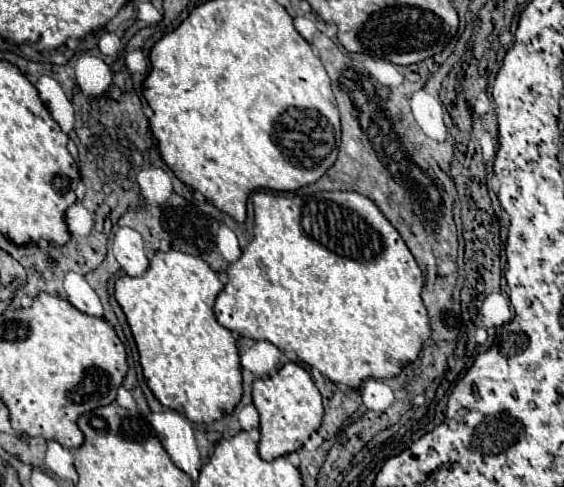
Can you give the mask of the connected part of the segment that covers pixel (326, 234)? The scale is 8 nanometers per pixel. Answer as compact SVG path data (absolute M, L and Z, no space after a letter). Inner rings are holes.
M255 192L253 194L253 206L255 206L255 230L253 240L243 250L241 258L229 264L227 268L227 286L221 290L221 294L215 300L215 316L221 326L225 326L231 332L237 332L243 338L251 340L267 340L275 346L279 346L281 352L295 352L301 362L317 368L325 378L329 378L335 384L345 384L349 388L359 388L363 380L367 378L391 378L397 376L407 364L415 362L423 342L429 338L429 318L427 310L421 300L423 290L423 276L421 270L401 240L399 232L389 224L389 220L381 214L381 210L365 196L357 192L315 192L315 194L297 194L297 196L281 196L275 192Z

